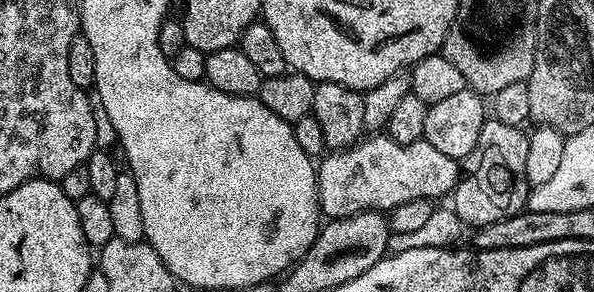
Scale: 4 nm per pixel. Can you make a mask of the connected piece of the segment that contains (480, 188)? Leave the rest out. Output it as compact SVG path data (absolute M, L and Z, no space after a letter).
M487 118L480 129L476 149L461 160L461 175L452 192L454 212L467 228L492 225L494 221L504 221L527 210L532 188L524 173L524 157L528 157L529 140L529 134L522 127L504 125L504 121Z

